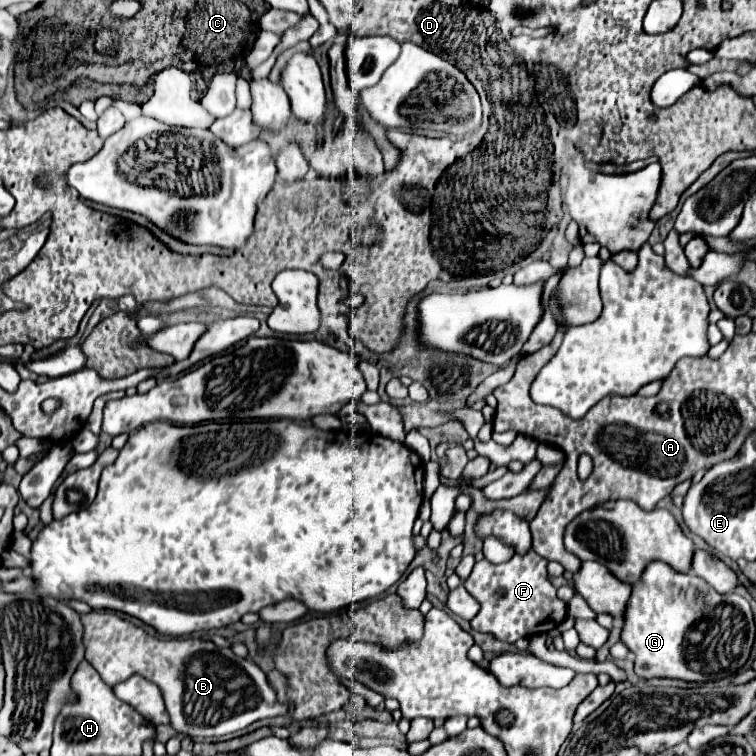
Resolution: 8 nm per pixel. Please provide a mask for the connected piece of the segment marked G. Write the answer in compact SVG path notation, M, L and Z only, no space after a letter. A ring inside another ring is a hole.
M650 562L642 578L632 584L630 602L620 640L634 652L638 678L680 678L692 682L720 680L736 674L750 656L754 642L754 618L748 600L736 592L718 594L692 572L676 572L664 562ZM686 638L704 638L694 650L686 650Z

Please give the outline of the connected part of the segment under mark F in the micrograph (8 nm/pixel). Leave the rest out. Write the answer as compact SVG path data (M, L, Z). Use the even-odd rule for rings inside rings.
M534 550L524 556L512 556L508 562L490 564L480 560L474 564L464 588L480 604L480 610L471 621L471 627L479 632L492 634L500 642L516 642L534 634L546 634L566 620L566 602L558 600L556 588L546 580L548 560Z

